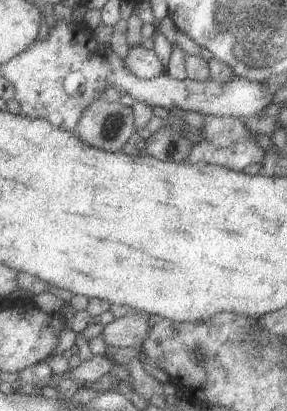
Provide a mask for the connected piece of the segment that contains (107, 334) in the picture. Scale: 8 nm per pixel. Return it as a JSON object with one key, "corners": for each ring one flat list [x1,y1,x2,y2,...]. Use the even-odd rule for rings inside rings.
{"corners":[[129,310,125,316,106,324,102,331,106,346,116,348,132,346,141,349,144,338,150,332,149,316,150,314,138,310]]}

